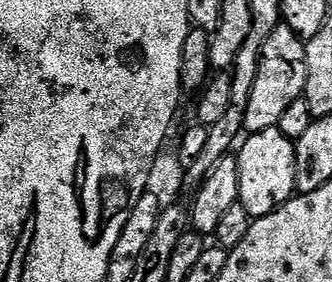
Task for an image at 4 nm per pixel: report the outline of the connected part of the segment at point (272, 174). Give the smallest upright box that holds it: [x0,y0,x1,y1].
[237,127,296,220]

